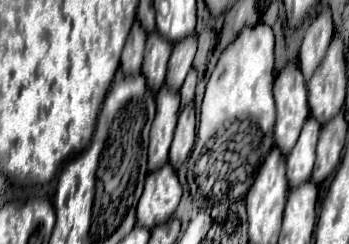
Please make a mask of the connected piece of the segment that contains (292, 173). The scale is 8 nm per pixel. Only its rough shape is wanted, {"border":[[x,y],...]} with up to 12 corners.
{"border":[[306,120],[286,158],[290,188],[310,180],[322,126]]}

